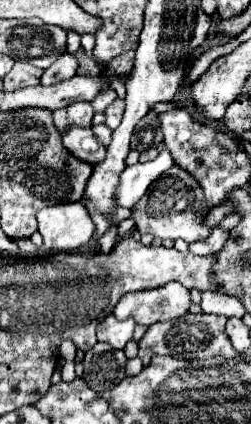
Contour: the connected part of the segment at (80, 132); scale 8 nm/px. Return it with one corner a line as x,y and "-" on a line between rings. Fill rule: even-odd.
70,127
66,133
62,133
62,141
74,157
78,157
80,161
88,161
88,165
98,165
98,161
106,157
106,147
98,143
92,129

